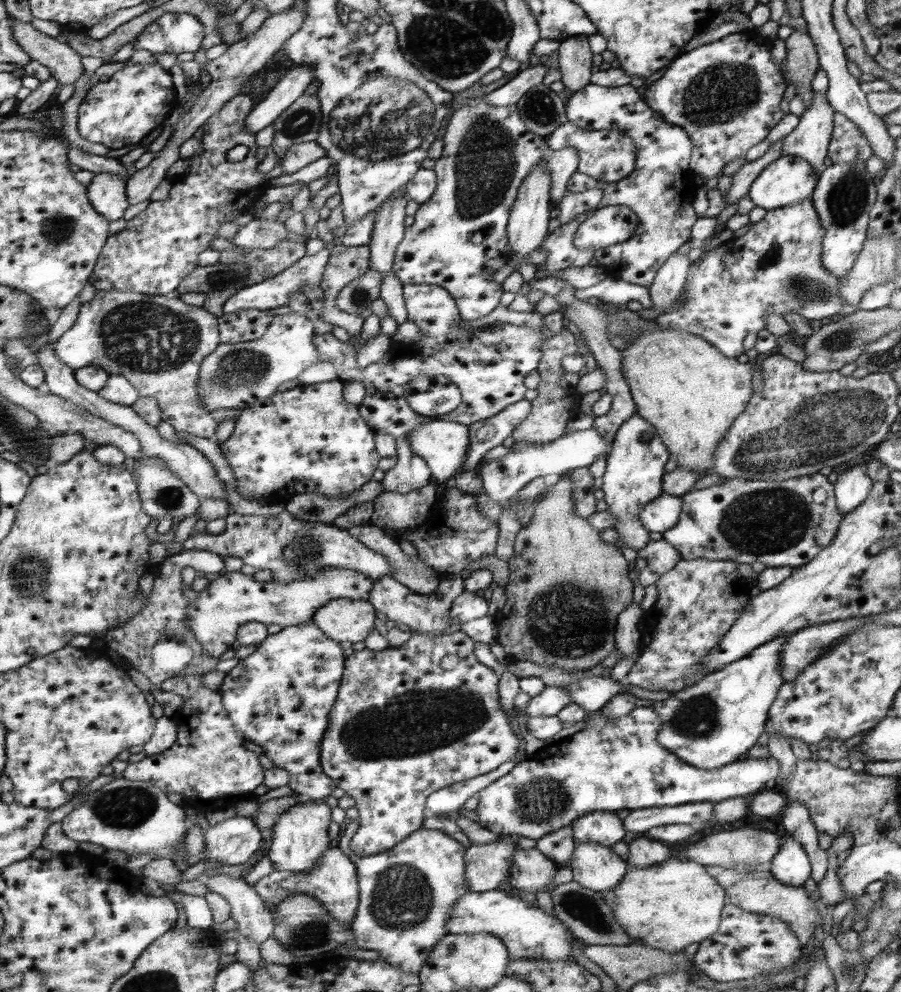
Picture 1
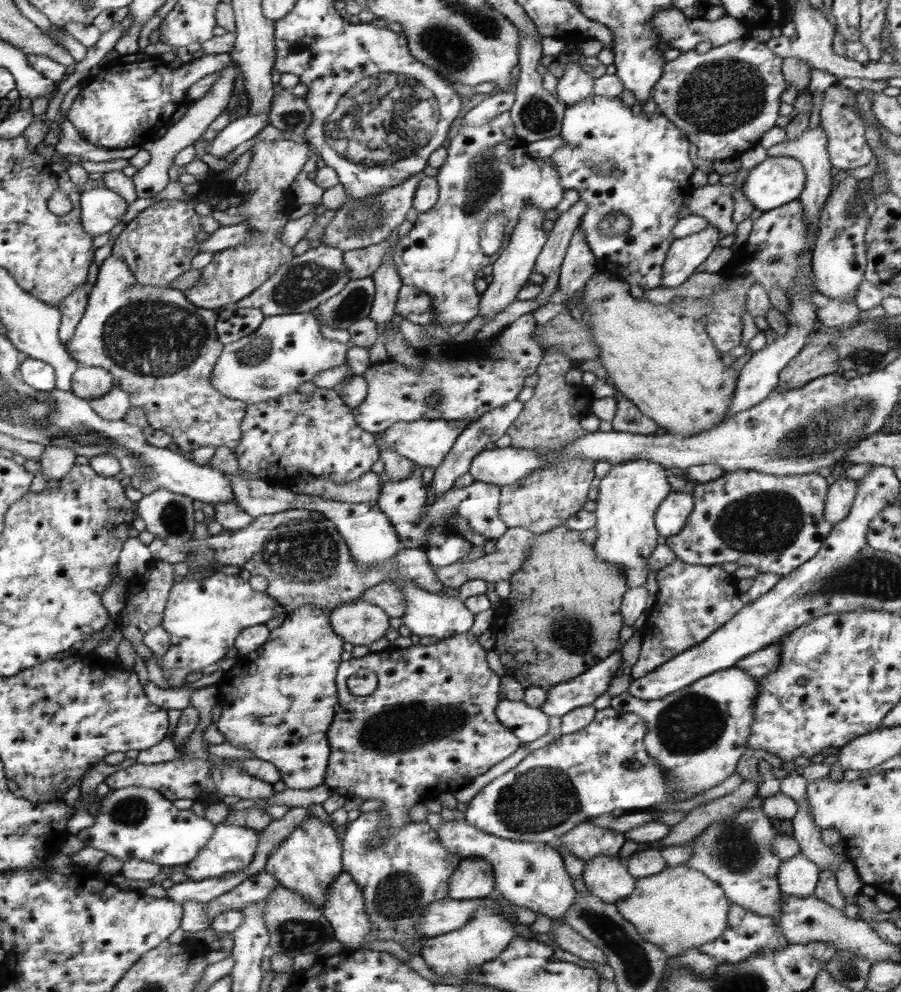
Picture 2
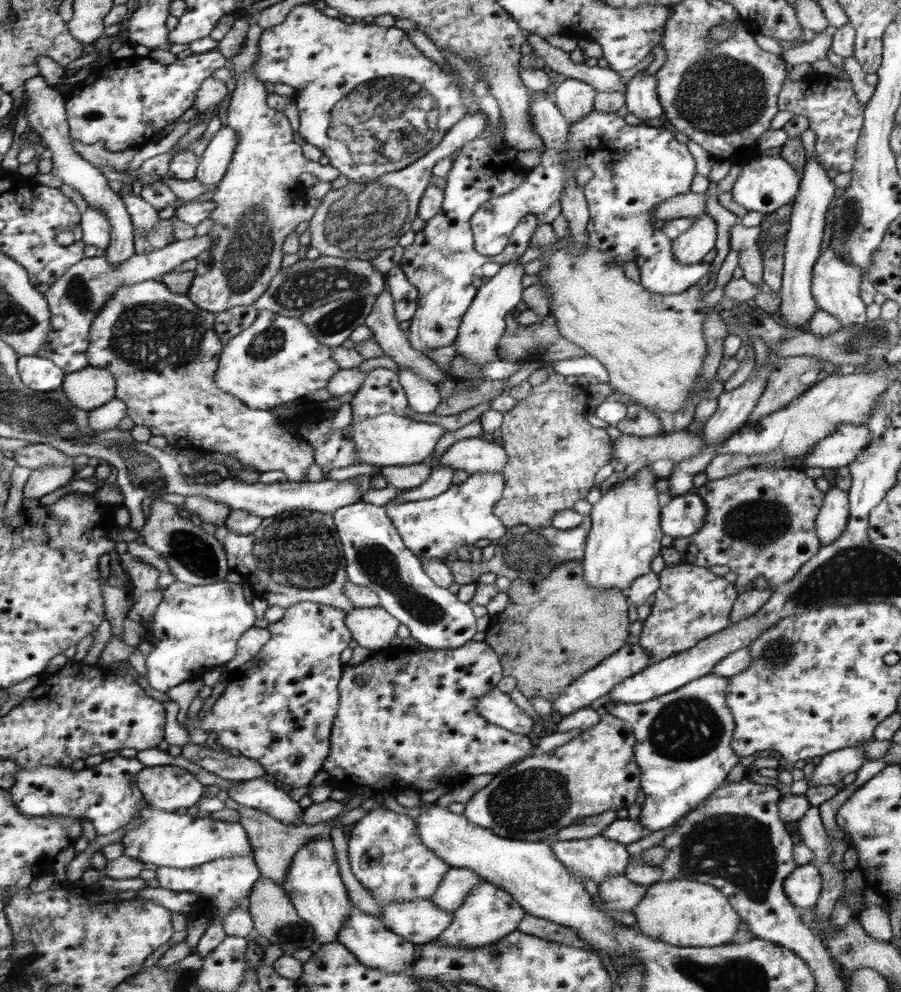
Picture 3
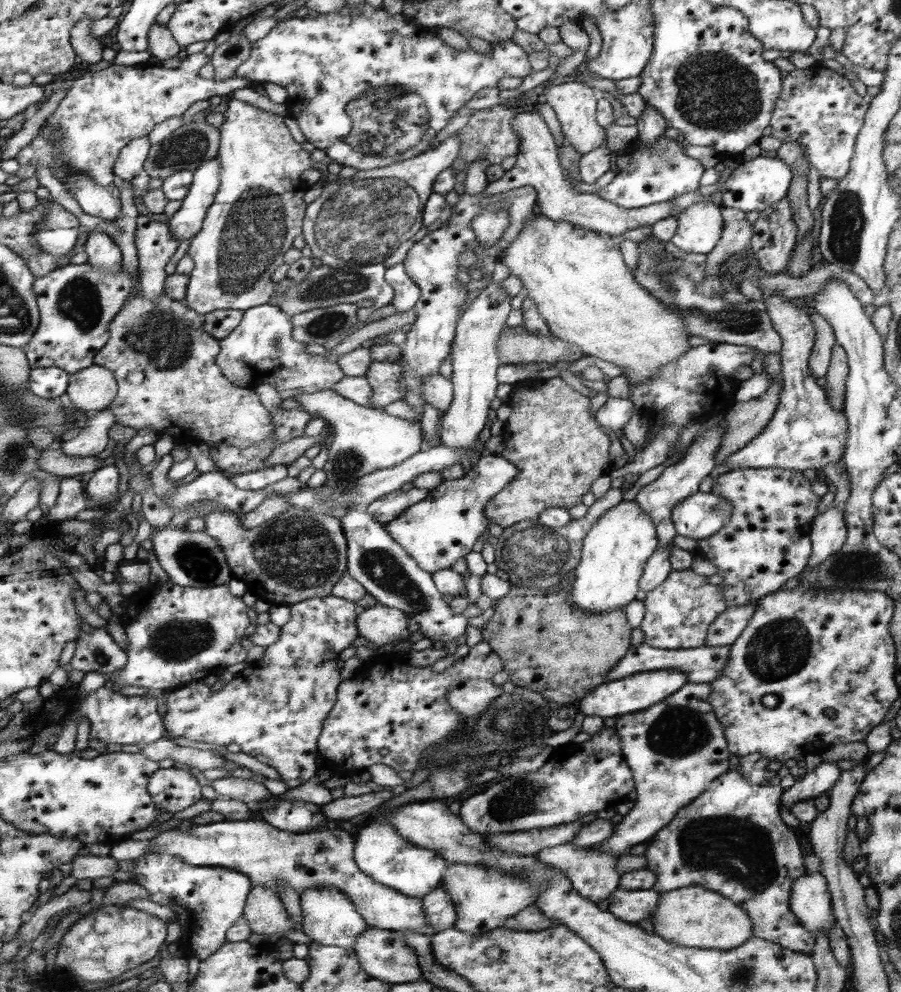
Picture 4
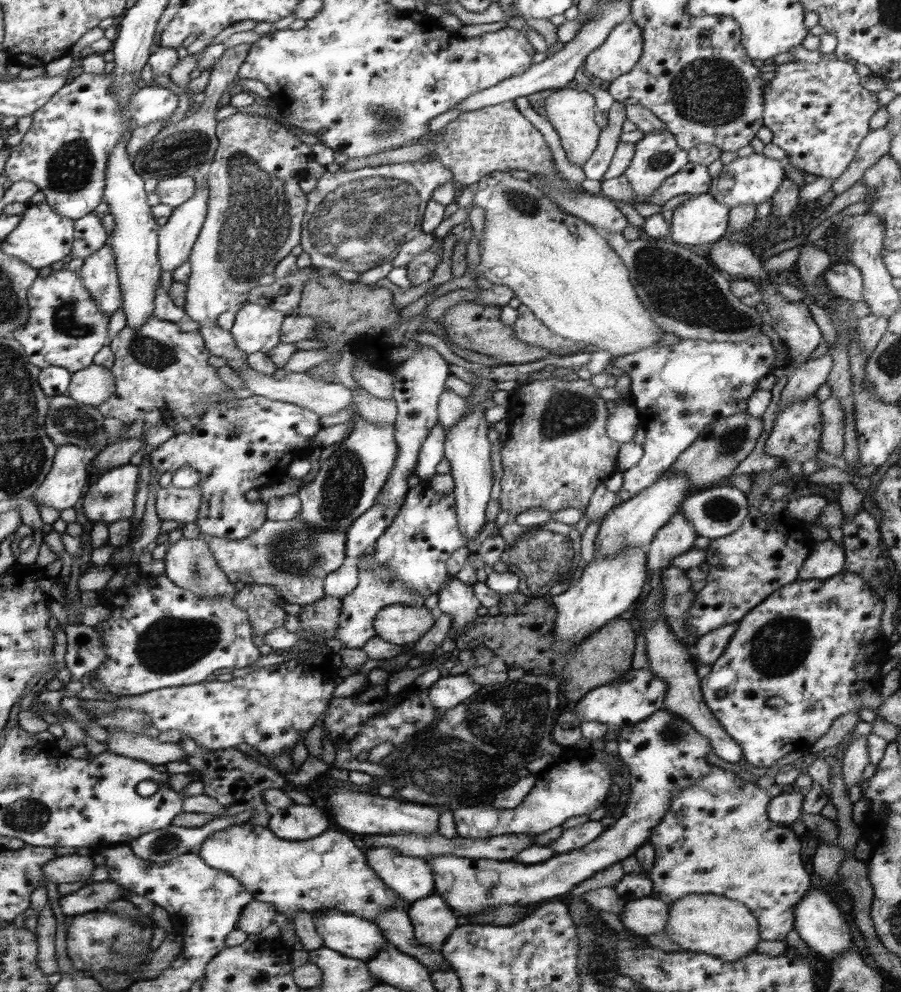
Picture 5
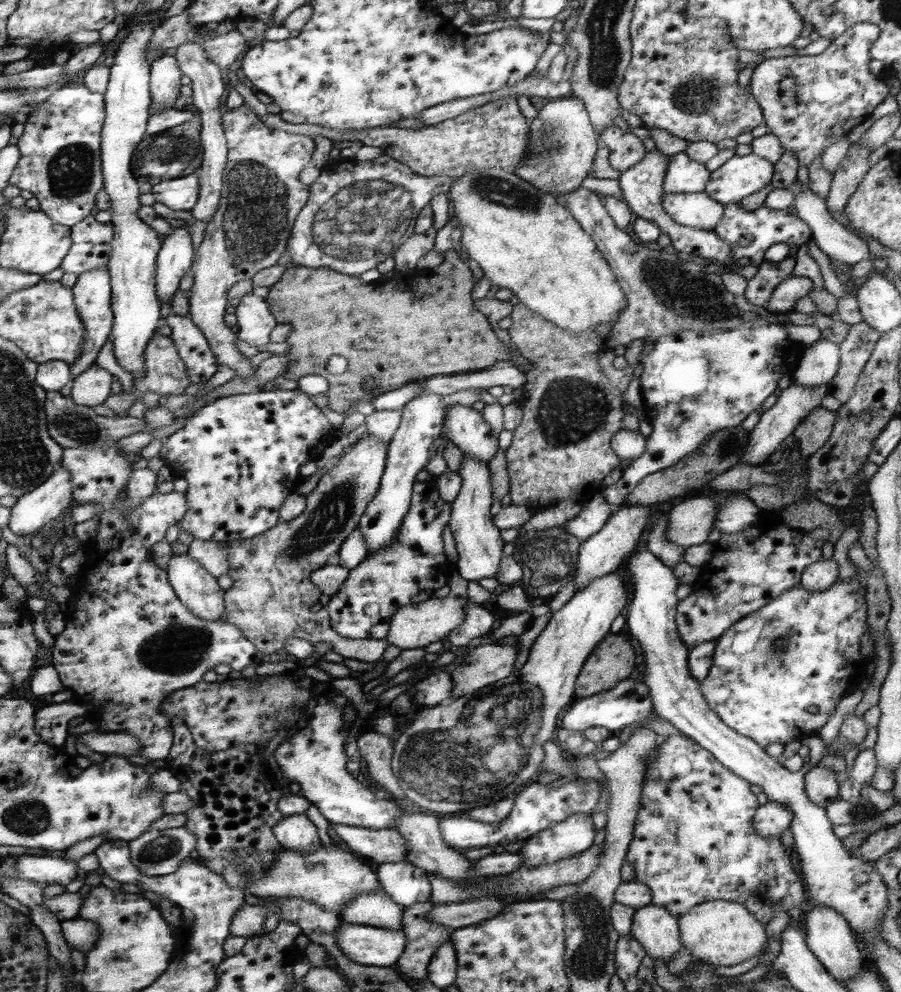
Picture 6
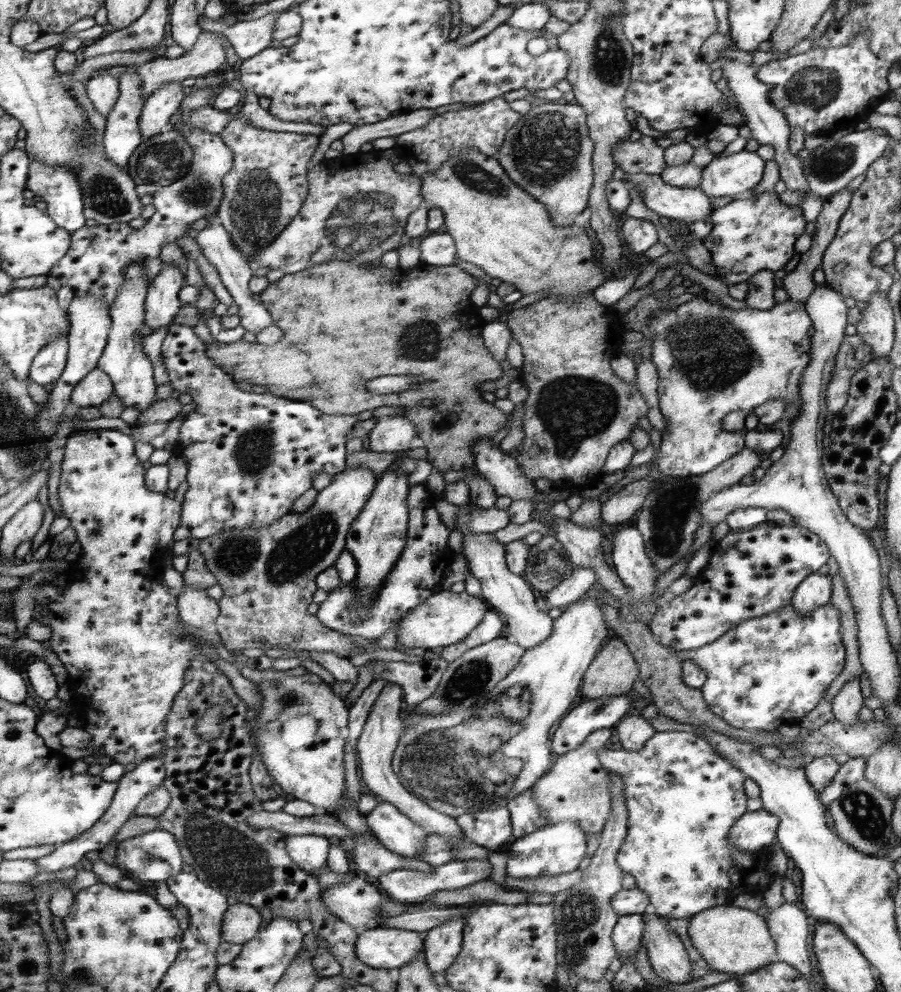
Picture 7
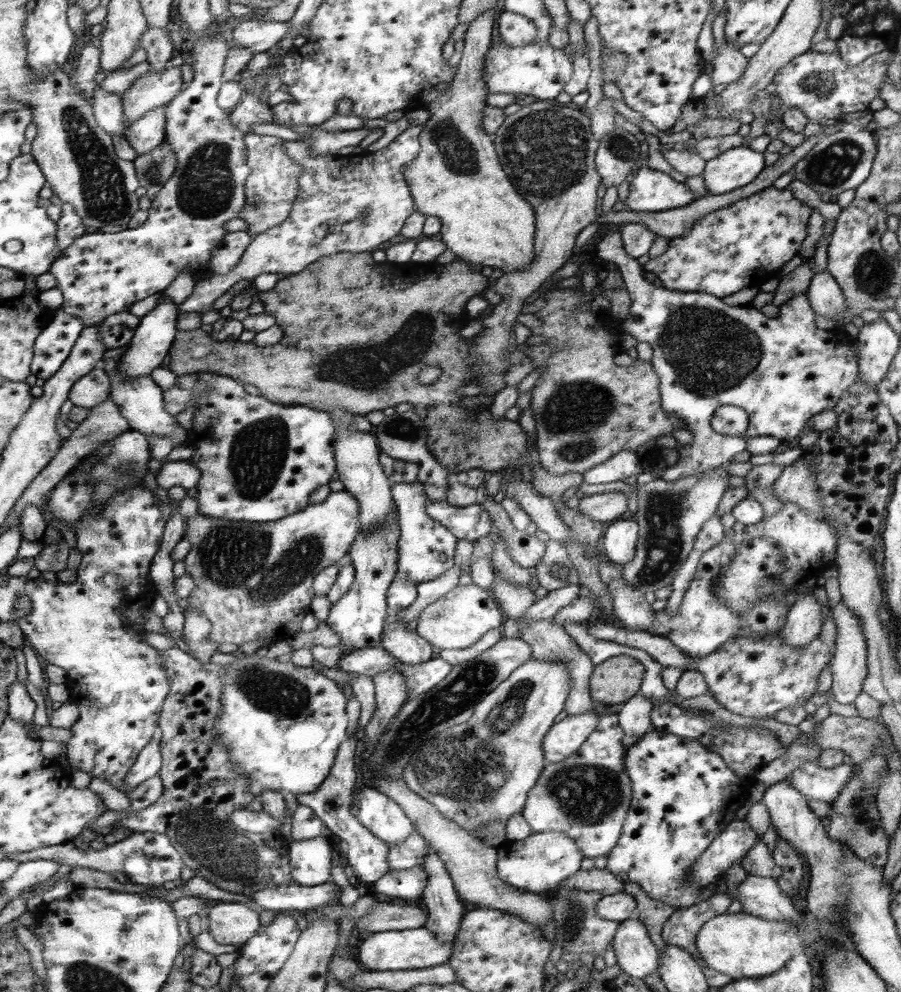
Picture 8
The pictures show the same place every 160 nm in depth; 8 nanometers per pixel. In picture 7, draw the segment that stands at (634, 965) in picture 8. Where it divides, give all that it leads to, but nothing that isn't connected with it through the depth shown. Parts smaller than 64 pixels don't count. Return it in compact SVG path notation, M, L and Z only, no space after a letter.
M642 915L619 916L611 936L619 952L618 958L635 958L636 951L641 946L643 926Z

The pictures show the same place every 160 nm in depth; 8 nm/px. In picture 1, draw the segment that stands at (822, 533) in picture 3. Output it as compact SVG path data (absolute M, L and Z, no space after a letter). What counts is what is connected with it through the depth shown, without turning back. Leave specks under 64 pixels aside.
M867 462L850 467L838 475L833 488L838 510L846 514L864 503L874 482L868 474Z

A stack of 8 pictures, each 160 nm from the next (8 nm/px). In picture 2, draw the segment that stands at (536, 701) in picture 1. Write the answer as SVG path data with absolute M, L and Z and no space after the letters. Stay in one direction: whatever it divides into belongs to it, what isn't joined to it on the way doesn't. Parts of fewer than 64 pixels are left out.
M620 650L614 651L610 656L607 656L602 662L595 664L580 676L568 680L563 683L558 683L550 690L547 690L546 700L540 705L540 708L548 716L562 716L572 712L580 707L590 706L600 696L607 691L614 674L622 666L622 657Z

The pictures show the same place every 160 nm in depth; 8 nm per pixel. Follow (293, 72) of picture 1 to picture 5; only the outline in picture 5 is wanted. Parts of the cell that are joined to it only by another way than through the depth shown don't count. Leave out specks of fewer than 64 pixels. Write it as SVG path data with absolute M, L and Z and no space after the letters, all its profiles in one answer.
M198 189L193 197L182 206L173 209L165 225L160 227L160 265L163 271L174 272L188 262L194 243L200 236L208 214L209 189Z

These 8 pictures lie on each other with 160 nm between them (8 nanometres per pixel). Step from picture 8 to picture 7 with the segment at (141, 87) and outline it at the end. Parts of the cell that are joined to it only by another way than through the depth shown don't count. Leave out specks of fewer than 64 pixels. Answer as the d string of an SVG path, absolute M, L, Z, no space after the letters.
M202 31L193 44L193 47L184 55L169 59L163 55L158 56L156 59L147 62L146 64L133 65L141 76L143 88L145 89L145 96L148 98L154 90L160 88L162 85L168 83L180 84L186 78L198 78L198 76L206 76L210 72L219 70L226 62L226 49L222 45L222 39L219 33L213 31Z

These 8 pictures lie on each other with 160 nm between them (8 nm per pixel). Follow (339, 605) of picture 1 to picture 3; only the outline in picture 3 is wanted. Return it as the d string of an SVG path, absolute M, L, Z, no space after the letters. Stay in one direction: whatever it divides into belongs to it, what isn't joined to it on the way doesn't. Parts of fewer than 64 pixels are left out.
M355 608L346 616L346 625L358 646L369 648L373 653L385 649L397 635L401 621L385 608Z

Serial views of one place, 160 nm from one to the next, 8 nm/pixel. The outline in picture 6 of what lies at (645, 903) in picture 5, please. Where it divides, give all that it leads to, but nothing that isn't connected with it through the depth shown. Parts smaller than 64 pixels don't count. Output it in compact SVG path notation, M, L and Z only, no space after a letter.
M654 904L635 912L631 935L647 950L647 955L654 960L662 959L668 967L673 954L683 946L679 937L678 917Z

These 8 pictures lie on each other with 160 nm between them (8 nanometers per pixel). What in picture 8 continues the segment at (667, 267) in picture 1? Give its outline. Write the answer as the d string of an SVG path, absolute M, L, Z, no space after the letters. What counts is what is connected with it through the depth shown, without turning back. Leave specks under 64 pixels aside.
M645 164L629 178L628 197L624 201L618 200L611 211L618 212L628 206L630 211L664 212L682 208L696 198L686 183Z

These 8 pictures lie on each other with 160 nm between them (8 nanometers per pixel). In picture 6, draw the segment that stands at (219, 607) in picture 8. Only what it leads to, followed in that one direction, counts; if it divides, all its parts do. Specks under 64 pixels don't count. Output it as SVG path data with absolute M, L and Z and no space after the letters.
M365 435L340 454L338 463L324 474L318 486L306 495L306 508L304 512L294 520L279 522L262 535L239 540L226 540L229 546L229 563L231 572L229 576L233 580L232 587L225 590L225 614L224 621L235 624L248 640L253 641L261 653L276 652L286 647L286 642L293 638L302 638L314 643L331 644L331 650L346 658L353 658L360 662L377 662L383 657L388 640L374 639L348 639L338 634L337 630L329 623L324 615L318 616L312 612L311 607L319 602L322 594L312 581L310 575L319 568L326 566L335 560L341 548L341 544L358 528L366 507L380 491L381 479L384 477L385 464L388 462L388 445L378 438Z

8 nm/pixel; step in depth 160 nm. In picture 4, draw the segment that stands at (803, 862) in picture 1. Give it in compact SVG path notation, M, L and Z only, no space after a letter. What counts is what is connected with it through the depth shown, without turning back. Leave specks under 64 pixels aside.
M819 872L800 876L800 879L794 880L791 889L790 909L798 922L802 923L814 938L818 933L827 936L836 920L824 876Z

